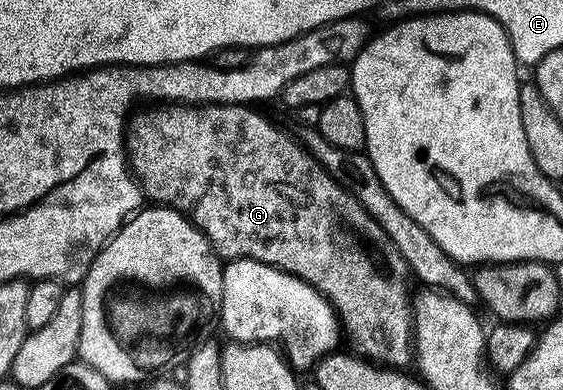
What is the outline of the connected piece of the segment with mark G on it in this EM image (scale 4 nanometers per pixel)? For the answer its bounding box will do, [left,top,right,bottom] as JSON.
[127,104,415,368]

